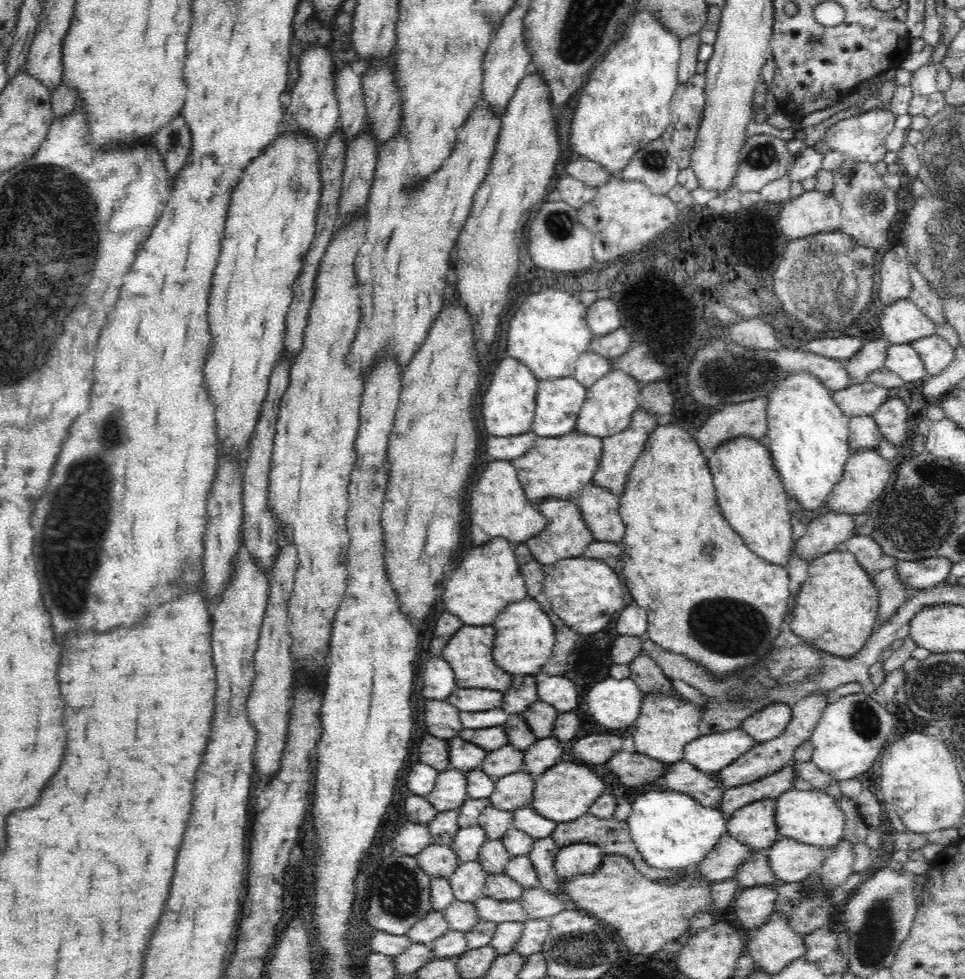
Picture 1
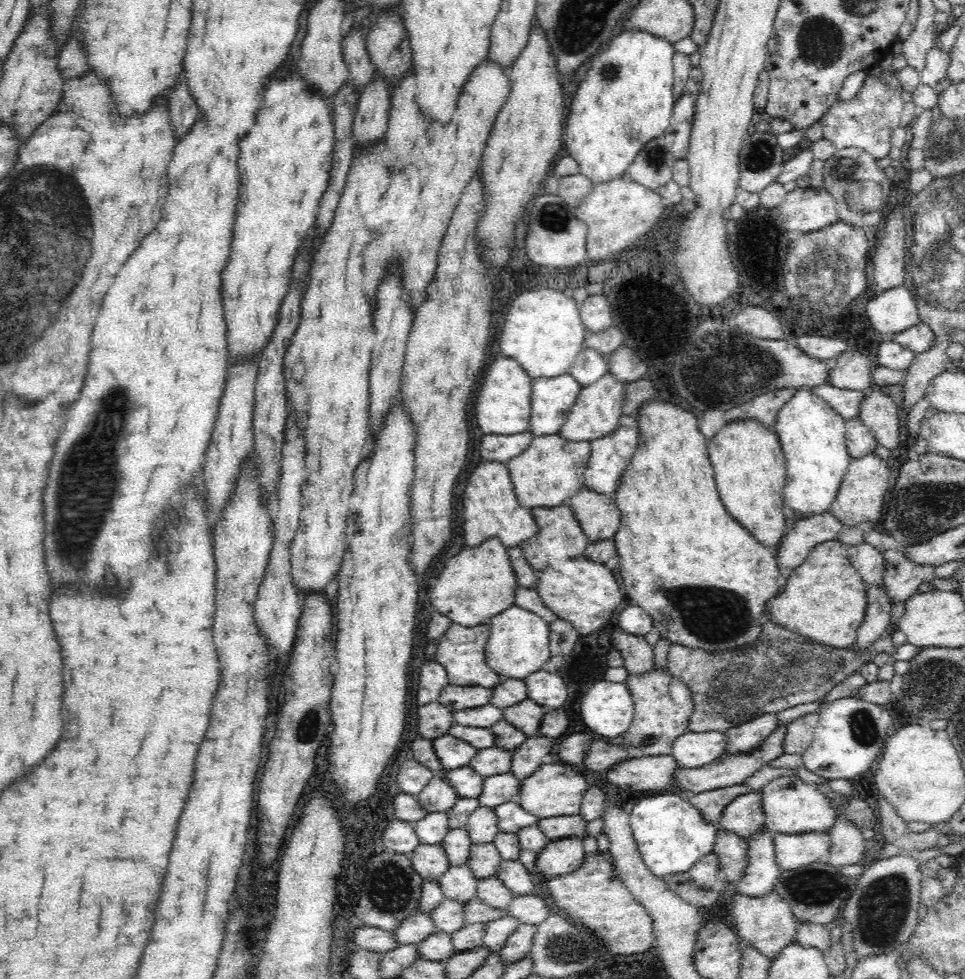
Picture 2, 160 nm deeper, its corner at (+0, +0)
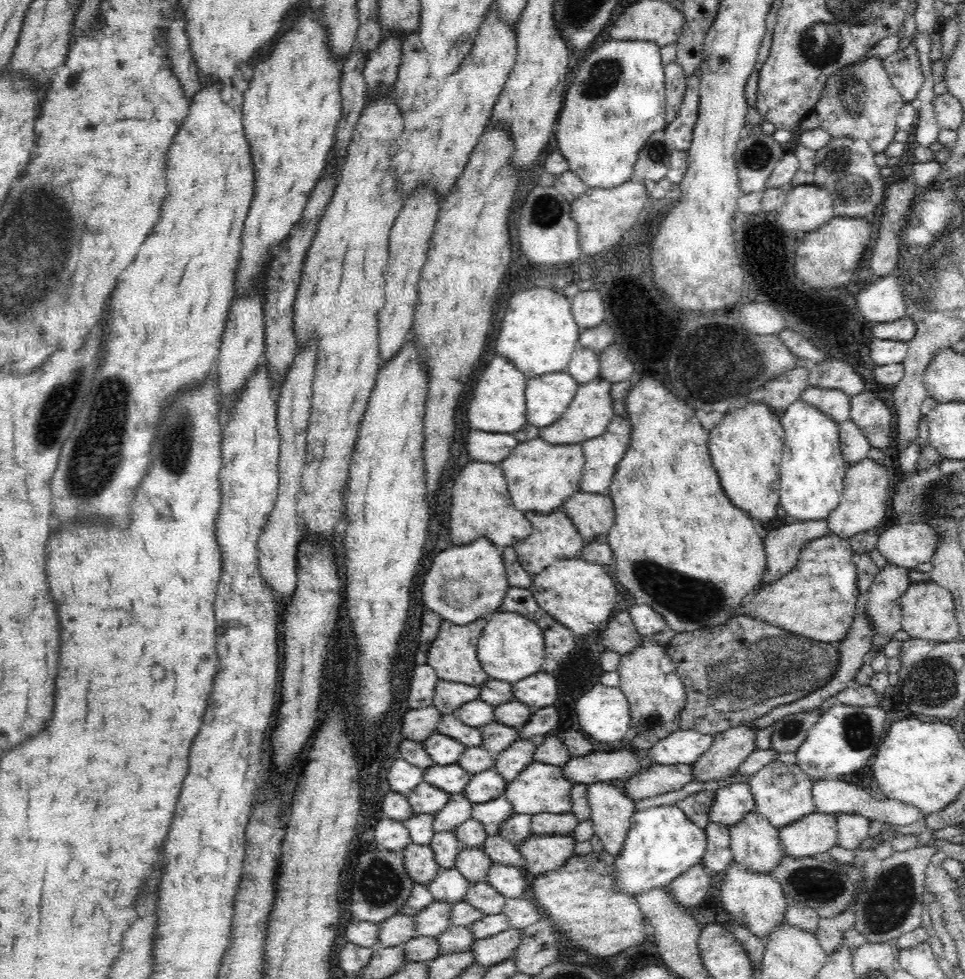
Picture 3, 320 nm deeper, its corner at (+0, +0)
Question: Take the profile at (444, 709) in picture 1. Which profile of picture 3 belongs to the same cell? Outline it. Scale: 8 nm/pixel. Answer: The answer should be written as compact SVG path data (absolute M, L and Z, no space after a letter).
M432 704L419 709L408 709L402 718L402 736L422 742L435 732L443 714Z

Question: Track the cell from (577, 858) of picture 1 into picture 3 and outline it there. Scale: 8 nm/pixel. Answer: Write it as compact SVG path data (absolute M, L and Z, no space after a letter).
M534 835L517 848L526 860L526 871L538 876L560 868L566 860L575 856L576 844L570 836Z

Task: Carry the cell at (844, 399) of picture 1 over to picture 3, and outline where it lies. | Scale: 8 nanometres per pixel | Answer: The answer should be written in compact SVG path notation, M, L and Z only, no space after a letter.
M806 387L802 391L800 401L810 402L826 416L842 423L850 419L851 398L840 390L826 390L825 388Z

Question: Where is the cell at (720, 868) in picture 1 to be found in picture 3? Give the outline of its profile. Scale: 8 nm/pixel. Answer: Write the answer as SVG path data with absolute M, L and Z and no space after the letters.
M702 862L684 872L678 879L668 885L668 893L676 904L686 908L696 906L700 900L706 898L711 886L711 874L704 869Z

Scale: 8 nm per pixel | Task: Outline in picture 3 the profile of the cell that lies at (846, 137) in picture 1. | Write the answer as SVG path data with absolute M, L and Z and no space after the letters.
M872 56L830 76L814 110L820 128L835 139L864 140L875 153L879 153L894 141L898 130L897 116L904 103L901 94L892 86L881 59Z

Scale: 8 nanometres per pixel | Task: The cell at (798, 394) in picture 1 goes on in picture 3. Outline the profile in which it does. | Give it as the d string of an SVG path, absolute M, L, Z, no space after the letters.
M800 400L788 406L779 421L783 426L785 444L781 458L779 505L786 510L786 518L789 520L827 520L843 496L845 473L849 467L841 453L838 422L810 405L810 402Z

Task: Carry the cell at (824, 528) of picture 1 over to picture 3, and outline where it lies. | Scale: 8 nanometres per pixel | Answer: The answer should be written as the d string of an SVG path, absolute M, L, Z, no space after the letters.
M789 520L768 530L765 537L766 572L761 586L772 584L798 562L805 544L828 534L827 520Z

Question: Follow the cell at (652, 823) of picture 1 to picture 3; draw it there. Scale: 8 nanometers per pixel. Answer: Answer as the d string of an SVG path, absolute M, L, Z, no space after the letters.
M676 805L652 806L635 812L630 820L624 848L614 864L618 873L615 888L638 897L654 888L666 887L691 866L700 864L706 846L708 842L705 829L694 825Z

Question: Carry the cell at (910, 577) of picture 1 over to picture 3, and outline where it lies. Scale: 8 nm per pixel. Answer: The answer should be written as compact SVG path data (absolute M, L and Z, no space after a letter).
M886 564L879 569L867 592L865 613L874 629L871 650L883 650L896 632L901 630L901 596L910 588L908 568L901 565Z

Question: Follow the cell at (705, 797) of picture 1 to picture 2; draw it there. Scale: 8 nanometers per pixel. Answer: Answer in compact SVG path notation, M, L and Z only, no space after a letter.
M634 752L629 759L604 771L603 778L624 790L670 792L672 787L679 790L673 782L673 772L679 768L671 754L644 756Z

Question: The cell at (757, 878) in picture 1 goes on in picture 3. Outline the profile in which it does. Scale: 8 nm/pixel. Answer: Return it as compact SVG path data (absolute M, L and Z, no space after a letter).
M710 821L705 832L708 846L701 859L702 865L710 874L725 873L730 868L730 864L734 862L731 852L730 828Z

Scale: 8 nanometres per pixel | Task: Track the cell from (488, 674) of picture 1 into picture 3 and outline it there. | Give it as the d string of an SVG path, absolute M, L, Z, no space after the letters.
M487 617L466 626L458 626L443 620L434 642L427 650L427 663L435 670L438 678L477 687L490 679L477 657L478 641L486 624Z

